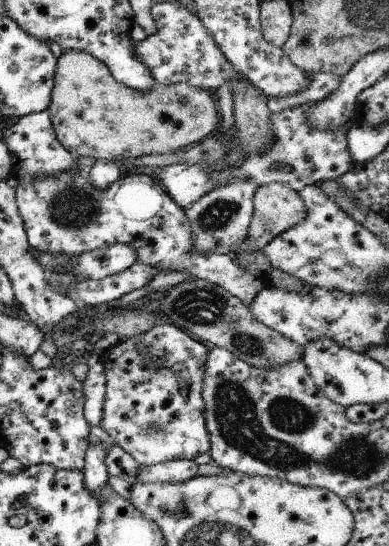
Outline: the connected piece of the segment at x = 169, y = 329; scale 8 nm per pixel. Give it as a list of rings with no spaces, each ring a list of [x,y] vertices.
[[[172,323],[158,324],[145,333],[120,340],[102,353],[106,390],[99,426],[104,428],[118,447],[129,452],[140,466],[149,467],[174,459],[192,461],[198,455],[209,452],[211,444],[205,425],[205,402],[202,396],[208,353],[205,345]]]

